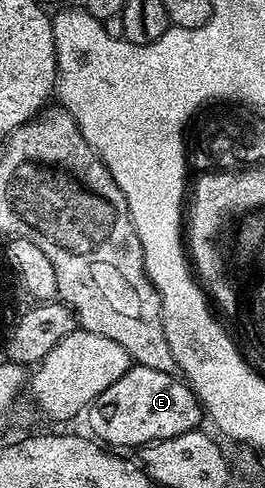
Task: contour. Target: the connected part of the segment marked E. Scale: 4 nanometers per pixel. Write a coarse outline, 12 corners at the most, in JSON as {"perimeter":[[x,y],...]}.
{"perimeter":[[139,365],[86,412],[112,449],[197,430],[183,378]]}

